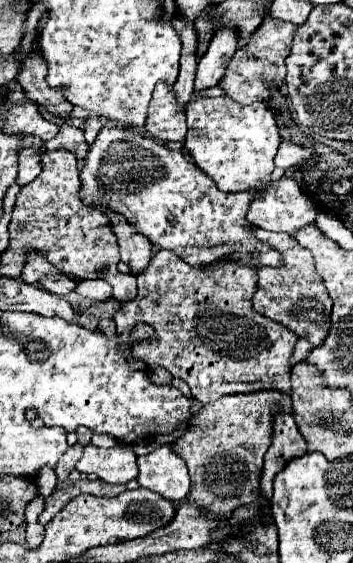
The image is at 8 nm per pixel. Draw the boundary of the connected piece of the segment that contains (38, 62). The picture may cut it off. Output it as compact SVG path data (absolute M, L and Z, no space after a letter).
M33 41L33 47L29 55L23 61L23 67L17 75L17 83L27 93L29 99L33 99L37 105L45 107L55 117L61 117L69 121L69 113L73 105L67 101L61 87L49 87L47 85L47 61L39 55L39 43Z

